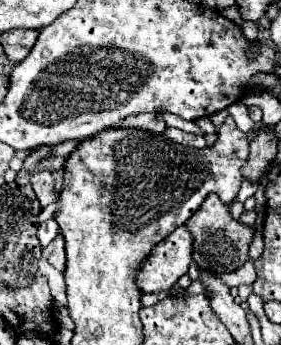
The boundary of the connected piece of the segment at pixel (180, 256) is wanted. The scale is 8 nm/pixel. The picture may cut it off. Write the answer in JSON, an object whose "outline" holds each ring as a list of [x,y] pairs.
{"outline":[[[185,227],[175,229],[165,241],[147,255],[143,265],[137,271],[137,287],[141,293],[169,291],[175,281],[187,273],[191,263],[193,237]]]}

